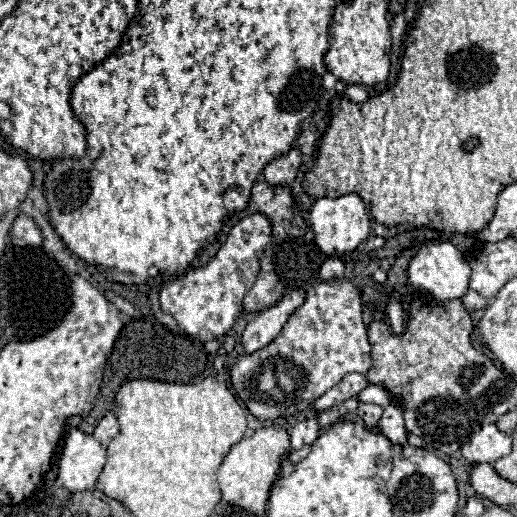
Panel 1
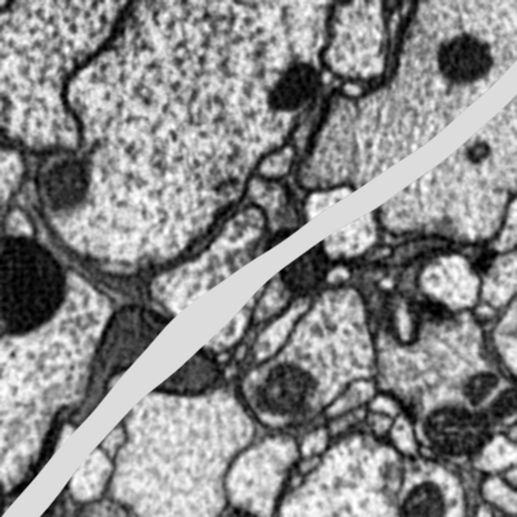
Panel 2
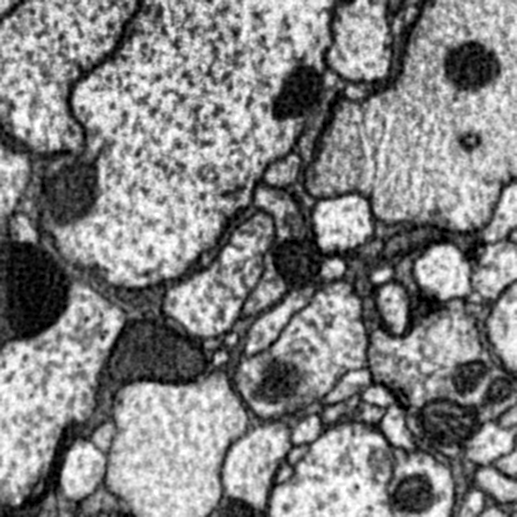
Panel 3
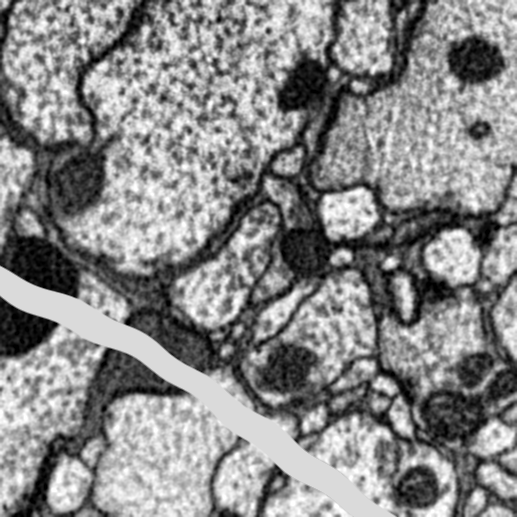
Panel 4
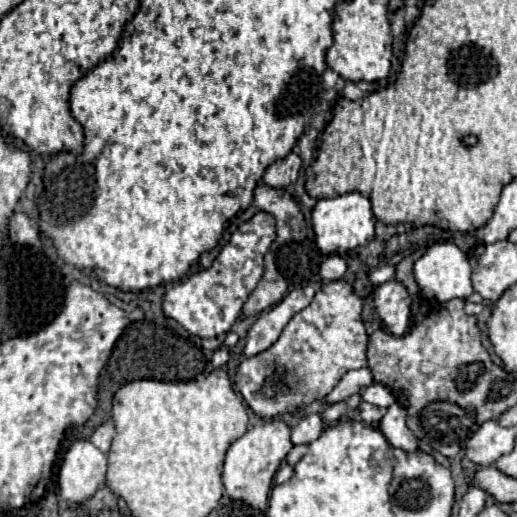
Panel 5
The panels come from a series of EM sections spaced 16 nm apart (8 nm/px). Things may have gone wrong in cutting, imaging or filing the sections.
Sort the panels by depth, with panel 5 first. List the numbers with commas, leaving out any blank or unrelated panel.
5, 3, 4, 2, 1

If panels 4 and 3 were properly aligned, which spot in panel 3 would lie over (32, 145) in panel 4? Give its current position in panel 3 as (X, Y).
(26, 154)

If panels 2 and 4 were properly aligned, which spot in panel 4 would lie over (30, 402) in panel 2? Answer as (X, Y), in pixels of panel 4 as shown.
(25, 429)

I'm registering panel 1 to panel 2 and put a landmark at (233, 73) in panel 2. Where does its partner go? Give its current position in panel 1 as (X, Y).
(240, 81)

